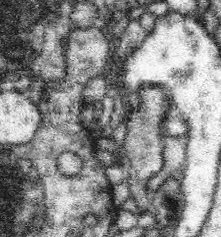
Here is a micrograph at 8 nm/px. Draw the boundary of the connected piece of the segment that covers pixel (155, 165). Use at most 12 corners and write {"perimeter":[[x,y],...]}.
{"perimeter":[[162,87],[138,93],[127,110],[125,180],[140,214],[148,182],[163,166],[159,124],[171,100]]}

